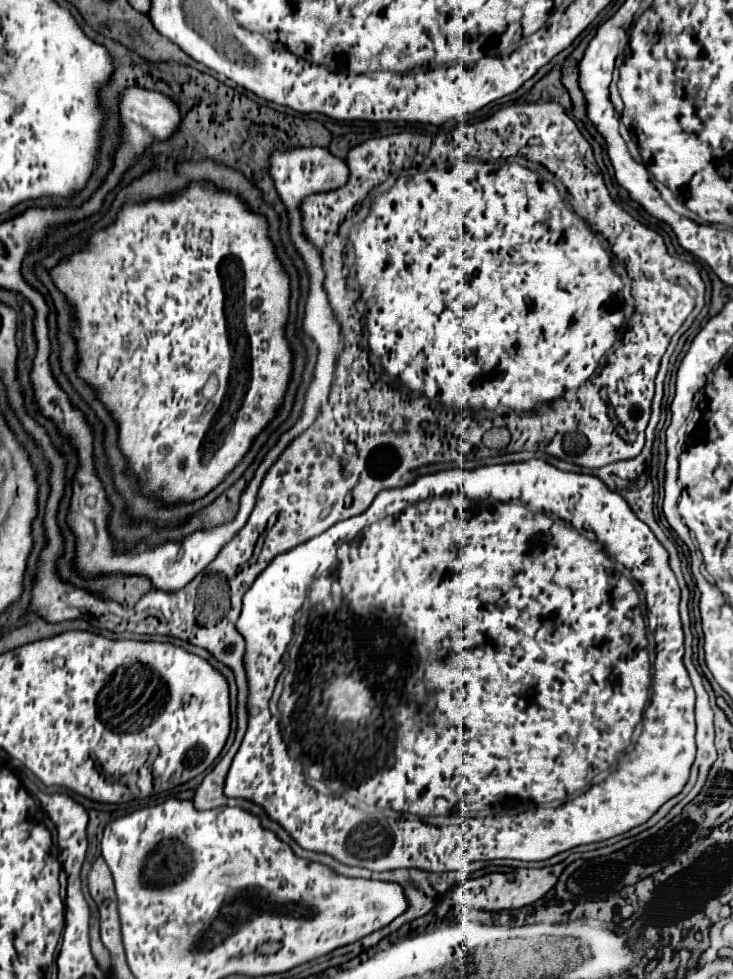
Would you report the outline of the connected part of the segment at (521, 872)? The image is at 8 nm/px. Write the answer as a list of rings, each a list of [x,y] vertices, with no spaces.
[[[558,863],[552,867],[542,867],[542,869],[532,869],[532,867],[518,867],[508,873],[490,873],[478,879],[468,879],[466,883],[458,885],[454,889],[454,901],[460,905],[468,905],[474,909],[486,909],[486,911],[500,911],[500,909],[518,909],[528,903],[538,901],[544,897],[556,883],[558,875],[562,873],[566,865]]]

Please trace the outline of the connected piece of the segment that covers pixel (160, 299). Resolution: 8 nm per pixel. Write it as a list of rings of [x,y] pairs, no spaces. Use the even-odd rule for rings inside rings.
[[[192,183],[178,197],[148,201],[144,205],[126,205],[108,229],[92,235],[86,249],[64,259],[52,271],[52,279],[72,303],[78,321],[74,329],[74,337],[78,341],[78,373],[98,391],[102,403],[112,411],[114,419],[118,421],[120,449],[130,461],[130,471],[144,481],[144,493],[160,495],[164,501],[192,501],[206,495],[226,477],[228,471],[234,469],[234,465],[248,451],[250,441],[274,417],[274,411],[282,403],[290,377],[290,349],[284,339],[290,285],[288,275],[282,271],[282,265],[274,255],[272,243],[266,237],[266,219],[250,213],[236,195],[224,191],[208,191],[202,185]],[[210,373],[216,373],[220,387],[212,399],[206,399],[200,391]]]

